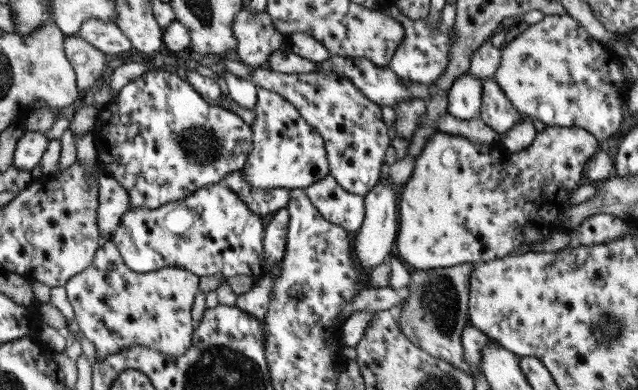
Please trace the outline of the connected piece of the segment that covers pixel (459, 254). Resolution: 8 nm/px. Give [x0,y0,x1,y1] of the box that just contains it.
[395,126,601,270]

